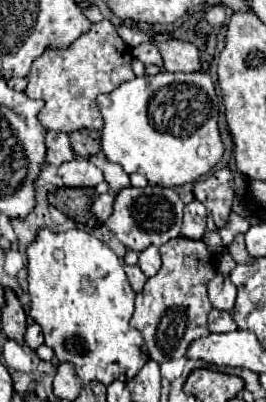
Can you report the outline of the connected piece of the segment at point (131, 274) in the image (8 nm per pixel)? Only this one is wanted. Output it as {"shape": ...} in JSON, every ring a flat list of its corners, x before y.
{"shape":[[125,266,125,274,127,274,127,280,129,280,131,288,135,292,139,292,143,288,145,280,147,280,147,276,141,272,141,268,139,266]]}

